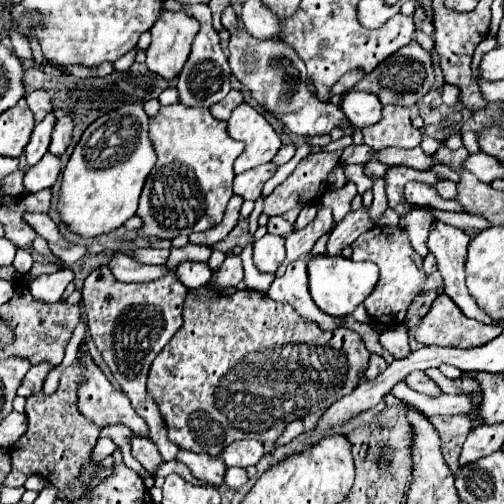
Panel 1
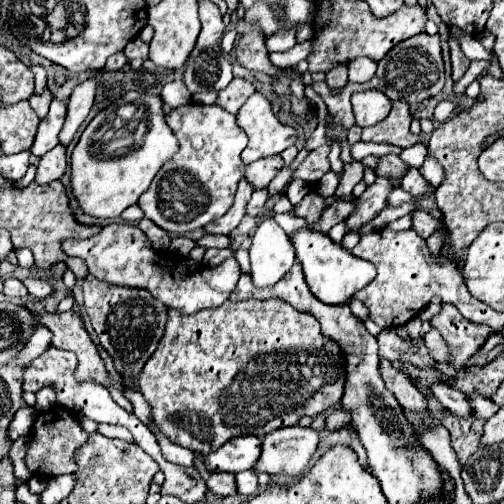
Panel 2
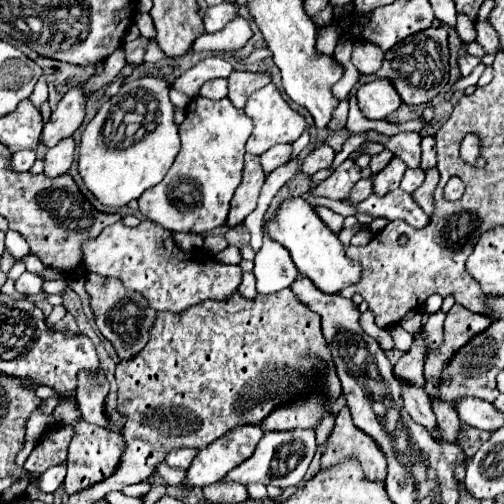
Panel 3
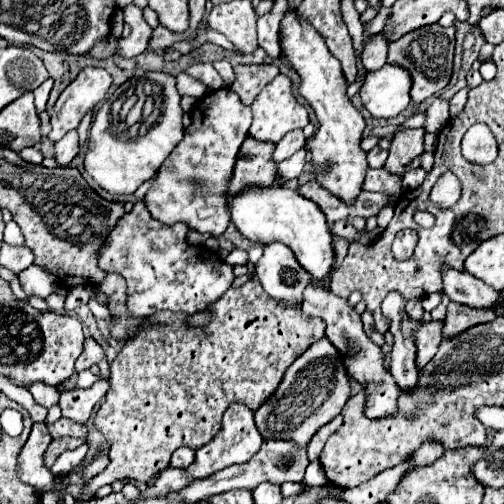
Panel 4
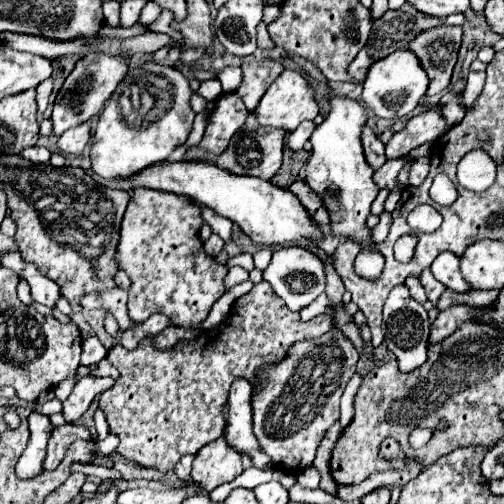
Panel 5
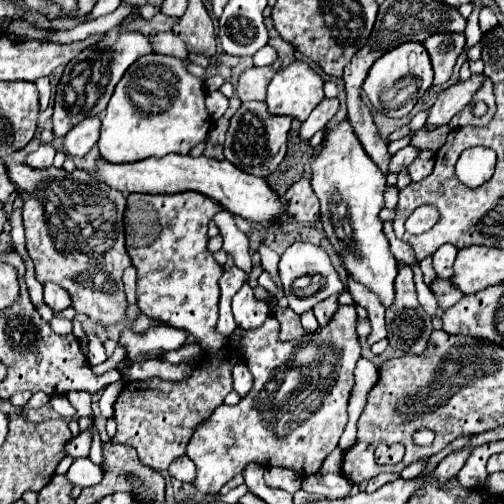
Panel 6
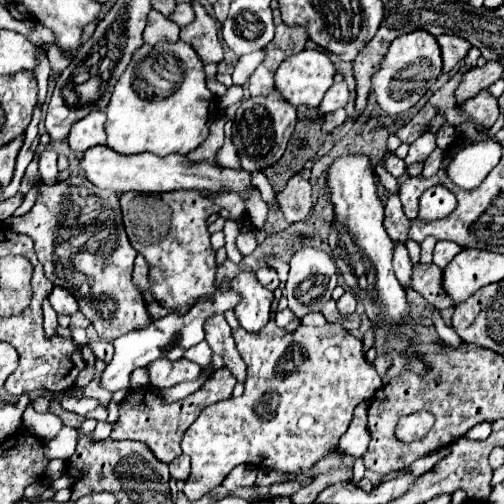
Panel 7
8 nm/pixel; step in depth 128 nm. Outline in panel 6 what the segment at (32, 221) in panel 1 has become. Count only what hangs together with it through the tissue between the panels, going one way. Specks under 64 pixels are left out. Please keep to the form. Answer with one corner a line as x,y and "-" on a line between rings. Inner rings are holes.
180,192
180,194
130,194
124,212
126,250
132,260
132,266
138,270
136,304
140,312
150,318
164,320
174,328
184,328
192,336
200,338
200,346
206,352
210,352
210,344
226,342
226,336
218,334
214,328
218,320
218,298
220,298
218,280
224,268
214,260
212,252
206,248
208,222
220,210
222,210
220,204
202,196
200,192

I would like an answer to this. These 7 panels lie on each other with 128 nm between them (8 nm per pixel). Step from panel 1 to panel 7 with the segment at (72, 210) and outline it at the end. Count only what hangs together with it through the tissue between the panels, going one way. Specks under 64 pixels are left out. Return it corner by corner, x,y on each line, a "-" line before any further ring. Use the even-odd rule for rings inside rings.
182,40
170,44
162,42
156,46
144,44
140,48
122,78
118,80
114,94
110,98
110,104
106,106
106,134
108,142
106,146
112,148
118,154
142,154
152,152
156,156
168,156
168,154
188,154
190,150
198,148
204,138
208,136
208,128
212,120
218,114
216,98
206,88
206,76
202,70
202,60
196,56
196,52
-
142,60
154,60
156,70
164,72
164,82
180,82
180,88
168,98
152,98
144,100
134,90
134,80
138,72
138,64

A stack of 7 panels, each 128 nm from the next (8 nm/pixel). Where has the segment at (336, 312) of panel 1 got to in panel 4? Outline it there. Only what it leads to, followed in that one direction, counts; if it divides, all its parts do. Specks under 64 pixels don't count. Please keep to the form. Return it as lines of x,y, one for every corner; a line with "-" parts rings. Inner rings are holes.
286,186
248,188
236,198
230,196
228,202
232,222
248,240
252,240
254,244
286,244
294,252
298,264
312,276
312,280
324,280
336,268
332,232
328,228
326,216
312,200
300,196
296,190
290,190

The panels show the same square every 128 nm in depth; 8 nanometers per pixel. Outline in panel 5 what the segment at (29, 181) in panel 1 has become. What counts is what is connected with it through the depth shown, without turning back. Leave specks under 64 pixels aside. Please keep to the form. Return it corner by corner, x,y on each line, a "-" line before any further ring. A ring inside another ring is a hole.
84,122
76,128
70,128
58,138
58,148
62,154
80,154
90,140
90,122

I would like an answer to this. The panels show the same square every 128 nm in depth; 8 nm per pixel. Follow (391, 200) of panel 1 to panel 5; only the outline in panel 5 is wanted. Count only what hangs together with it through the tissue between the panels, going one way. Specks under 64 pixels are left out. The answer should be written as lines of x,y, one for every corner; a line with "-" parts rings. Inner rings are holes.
370,126
364,128
362,132
362,144
364,144
364,154
366,154
366,162
378,170
384,162
386,162
386,156
384,156
384,144
380,142
380,138
370,130

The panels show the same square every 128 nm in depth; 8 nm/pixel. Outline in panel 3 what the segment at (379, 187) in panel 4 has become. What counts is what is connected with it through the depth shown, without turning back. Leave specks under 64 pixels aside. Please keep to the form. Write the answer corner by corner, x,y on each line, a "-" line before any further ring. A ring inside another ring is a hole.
362,178
354,184
352,192
348,194
348,202
350,204
360,204
362,200
366,200
372,194
372,178

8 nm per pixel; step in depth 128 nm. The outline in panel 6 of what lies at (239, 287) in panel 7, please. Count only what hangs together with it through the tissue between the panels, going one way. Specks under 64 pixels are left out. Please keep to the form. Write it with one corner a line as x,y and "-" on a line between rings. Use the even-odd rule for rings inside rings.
222,210
214,216
214,222
220,230
220,236
224,238
224,250
228,254
232,254
234,264
238,268
242,268
246,274
250,274
252,262
250,262
250,254
248,254
248,238
246,238
244,232
238,230
238,226
234,222
234,216
230,212
-
246,282
232,300
232,314
238,328
252,330
252,328
258,328
268,318
270,312
268,312
268,304
262,300
256,300
252,288

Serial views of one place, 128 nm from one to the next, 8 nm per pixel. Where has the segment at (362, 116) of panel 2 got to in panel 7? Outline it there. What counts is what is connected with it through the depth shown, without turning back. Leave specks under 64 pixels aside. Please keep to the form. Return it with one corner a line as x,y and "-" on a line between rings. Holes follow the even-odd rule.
424,30
406,32
390,44
388,54
380,64
380,70
372,76
372,92
376,94
378,106
386,114
400,116
428,92
430,84
436,82
440,74
442,74
442,58
436,38

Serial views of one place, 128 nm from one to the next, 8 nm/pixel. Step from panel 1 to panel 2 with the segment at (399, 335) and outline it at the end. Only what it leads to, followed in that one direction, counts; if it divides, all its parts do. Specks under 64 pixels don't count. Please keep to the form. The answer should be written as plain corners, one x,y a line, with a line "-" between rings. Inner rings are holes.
388,328
378,334
378,344
380,344
380,356
390,362
400,360
420,370
438,370
438,364
428,354
428,348
424,346
422,338
406,340
406,338
400,338
394,328

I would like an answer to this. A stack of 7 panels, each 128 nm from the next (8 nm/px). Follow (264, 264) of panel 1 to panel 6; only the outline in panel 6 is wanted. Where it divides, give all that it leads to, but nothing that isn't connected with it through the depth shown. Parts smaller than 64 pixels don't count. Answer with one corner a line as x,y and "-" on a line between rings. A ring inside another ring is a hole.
294,242
290,248
286,248
286,252
280,256
278,262
278,276
284,288
284,296
288,298
288,306
296,314
306,312
320,300
328,298
330,294
338,294
344,290
344,284
340,282
336,270
332,268
328,254
320,246
308,242

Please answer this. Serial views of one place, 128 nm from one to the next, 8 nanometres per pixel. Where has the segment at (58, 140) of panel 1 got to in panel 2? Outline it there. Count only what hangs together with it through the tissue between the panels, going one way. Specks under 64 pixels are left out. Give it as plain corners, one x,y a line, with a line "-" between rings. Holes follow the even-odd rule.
94,74
94,76
90,76
90,80
84,80
72,92
72,96
68,100
68,116
66,116
64,128
60,130
60,144
62,146
68,146
72,142
72,136
76,134
76,130
80,128
80,124
88,116
102,78
104,78
104,74

